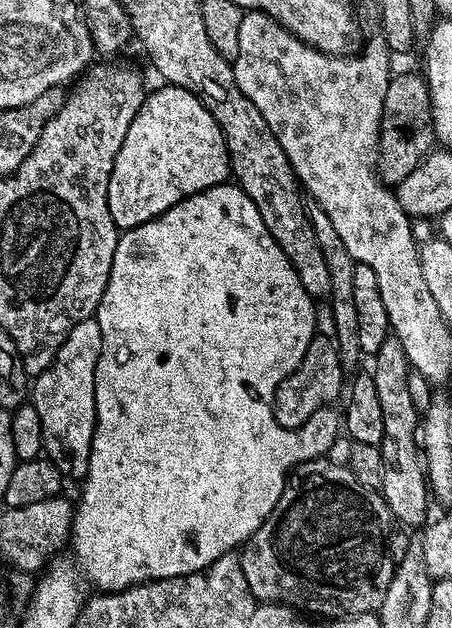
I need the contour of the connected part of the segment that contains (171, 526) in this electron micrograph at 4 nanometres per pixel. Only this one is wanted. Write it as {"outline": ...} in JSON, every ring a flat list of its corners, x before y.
{"outline":[[235,183,216,184,213,188,196,192,193,196,187,196,182,202,178,202,170,210,163,212,161,216,156,216,150,222,146,222,137,228,130,228,120,232,120,240,117,242,114,250,114,262,110,270,110,278,106,282,106,290,102,294,102,302,98,306,94,317,102,330,102,354,98,358,98,366,96,367,96,429,92,439,88,473,86,473,82,481,84,493,80,496,80,504,78,500,78,503,75,505,70,533,70,549,72,548,73,554,76,555,76,564,84,571,85,578,93,584,93,589,99,590,101,593,122,592,126,591,127,588,134,587,136,584,144,584,151,580,174,578,175,576,199,572,208,568,210,564,216,559,222,558,227,552,239,549,249,536,254,535,259,530,264,519,274,510,284,485,292,469,297,464,307,465,309,463,308,456,327,457,328,447,334,443,333,438,341,435,342,432,342,416,340,412,335,412,337,410,335,407,329,406,318,410,316,415,310,417,308,422,300,428,283,428,278,426,278,422,272,413,272,399,278,390,278,386,296,369,298,362,302,362,302,354,306,354,306,346,310,346,312,337,317,335,316,310,317,305,314,303,313,297,308,295,308,291,302,286,298,274,292,270,290,258,286,258,282,254,282,250,279,248,278,242,274,242,270,230,266,230,266,222,262,222,262,214,258,214,258,206,254,206,254,202,250,202,250,198]]}

